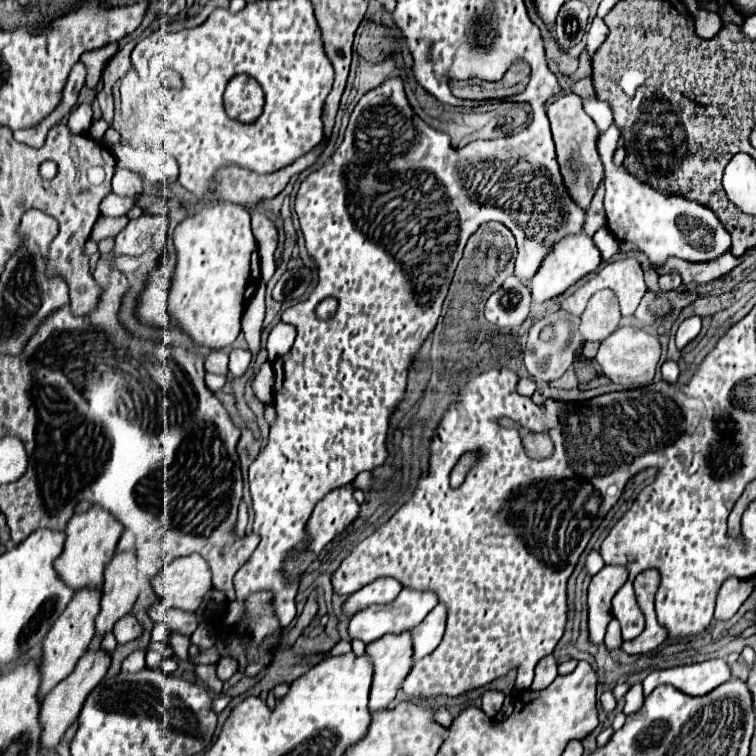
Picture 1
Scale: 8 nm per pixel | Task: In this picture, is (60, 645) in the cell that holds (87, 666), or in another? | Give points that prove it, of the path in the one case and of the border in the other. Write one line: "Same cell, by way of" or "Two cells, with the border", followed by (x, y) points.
Two cells, with the border (41, 697), (46, 696), (60, 681), (66, 679), (76, 668), (80, 657), (88, 650)

